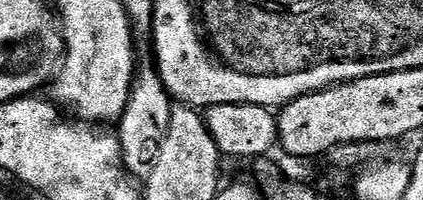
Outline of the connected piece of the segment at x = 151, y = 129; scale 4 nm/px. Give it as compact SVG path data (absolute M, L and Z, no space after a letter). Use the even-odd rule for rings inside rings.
M153 64L137 70L134 84L130 87L130 98L116 125L116 136L122 148L122 163L127 173L142 179L149 174L150 167L158 157L158 149L166 138L170 126L172 98L162 86L162 79Z

